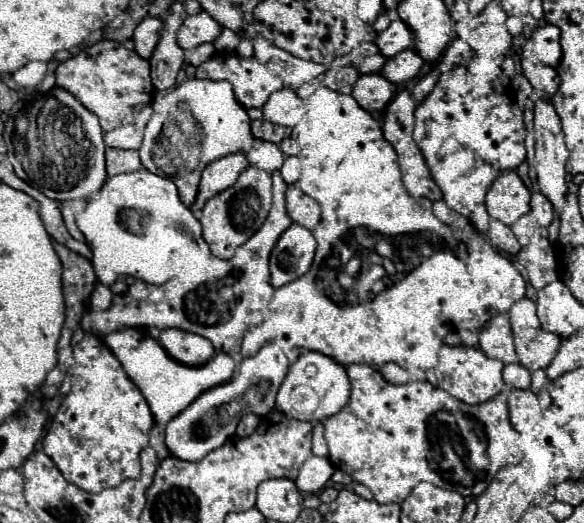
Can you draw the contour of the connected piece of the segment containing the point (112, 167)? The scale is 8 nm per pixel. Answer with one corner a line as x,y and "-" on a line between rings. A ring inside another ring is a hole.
106,149
106,173
116,175
124,171
136,171
140,169
140,157
136,151
122,151
122,149

